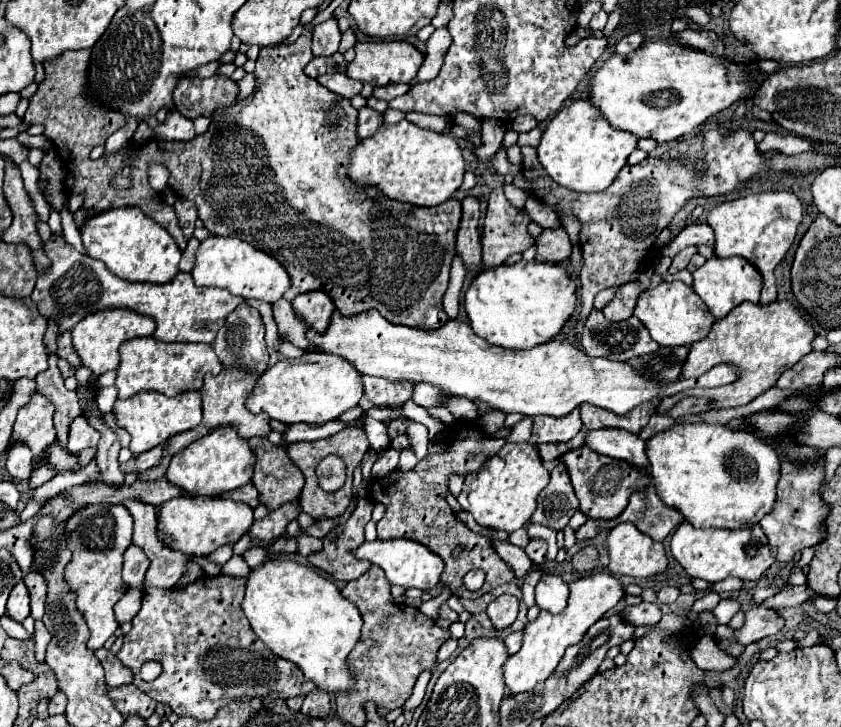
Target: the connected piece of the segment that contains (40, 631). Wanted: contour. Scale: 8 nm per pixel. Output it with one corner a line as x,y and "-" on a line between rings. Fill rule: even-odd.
36,622
36,632
34,632
34,640
36,640
36,658
40,658
40,663
45,662
46,644
50,642
50,632
44,628
44,622

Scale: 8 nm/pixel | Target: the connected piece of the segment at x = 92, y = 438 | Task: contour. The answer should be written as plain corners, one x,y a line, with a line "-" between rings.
78,416
76,420
72,420
72,428
68,430
68,444
66,450
76,454
84,448
96,446
100,440
100,432
96,432
96,428
92,428
88,424
88,420
84,420
84,416

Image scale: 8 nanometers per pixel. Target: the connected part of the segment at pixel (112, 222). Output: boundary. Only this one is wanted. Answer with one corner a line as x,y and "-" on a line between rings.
112,208
112,212
96,212
96,216
88,216
88,220
84,220
84,228
80,228
80,234
88,256
102,260
108,270
112,270
116,276
124,280
166,284
178,274
178,262
182,256
178,244
158,222
146,216
140,208

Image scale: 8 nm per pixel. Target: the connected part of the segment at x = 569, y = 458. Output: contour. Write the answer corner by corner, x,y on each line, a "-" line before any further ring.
586,446
566,452
560,460
568,466
570,480
572,480
576,498
580,500
582,512
594,520
614,520
628,506
628,498
632,492
642,490
652,484
650,472
640,472
636,466
628,462
596,454

